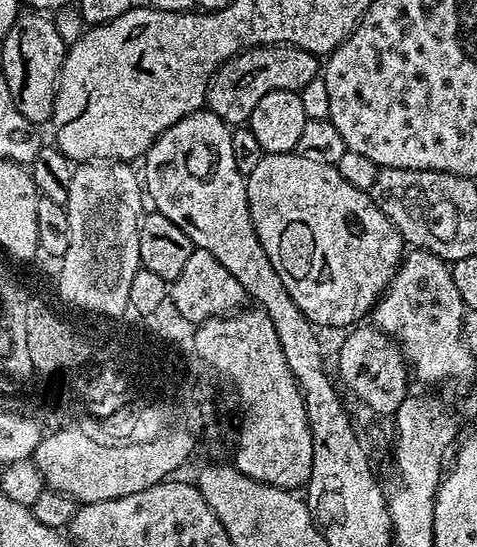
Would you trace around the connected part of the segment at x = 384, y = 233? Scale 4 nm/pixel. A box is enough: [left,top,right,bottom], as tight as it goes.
[245,152,405,330]

